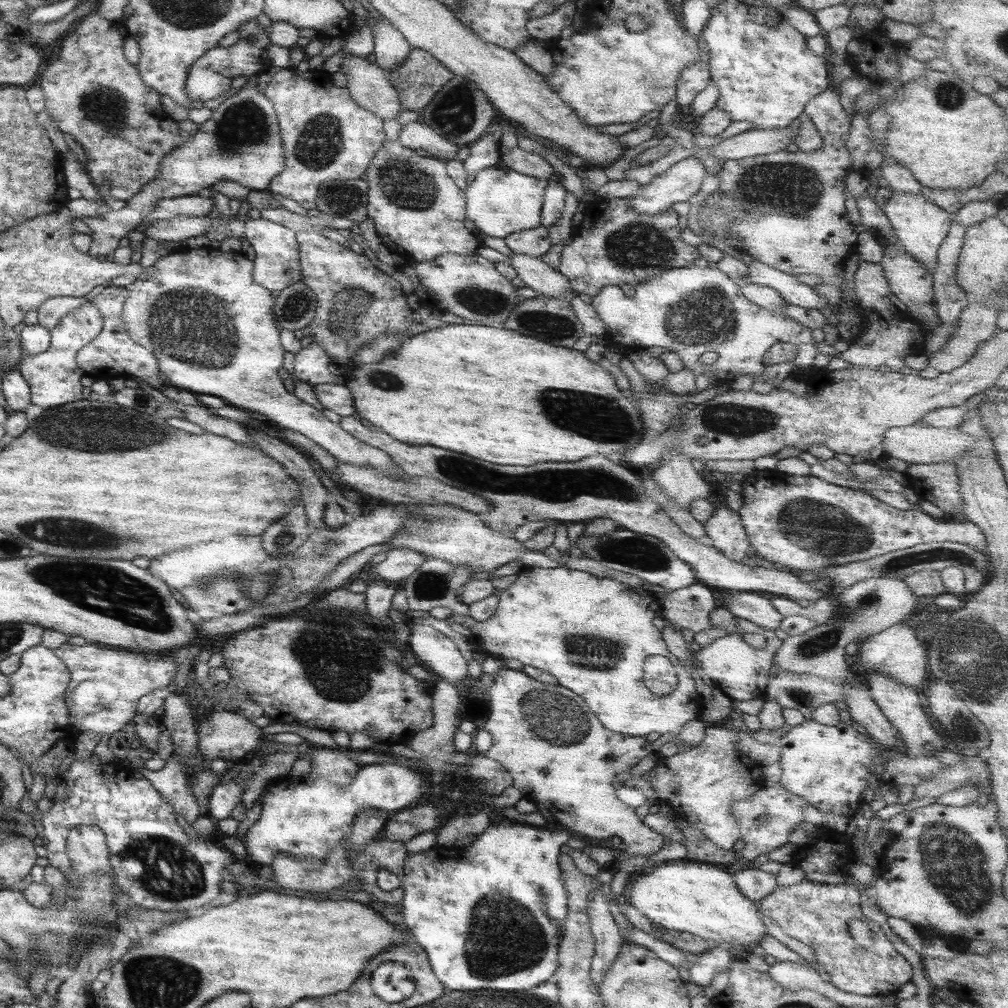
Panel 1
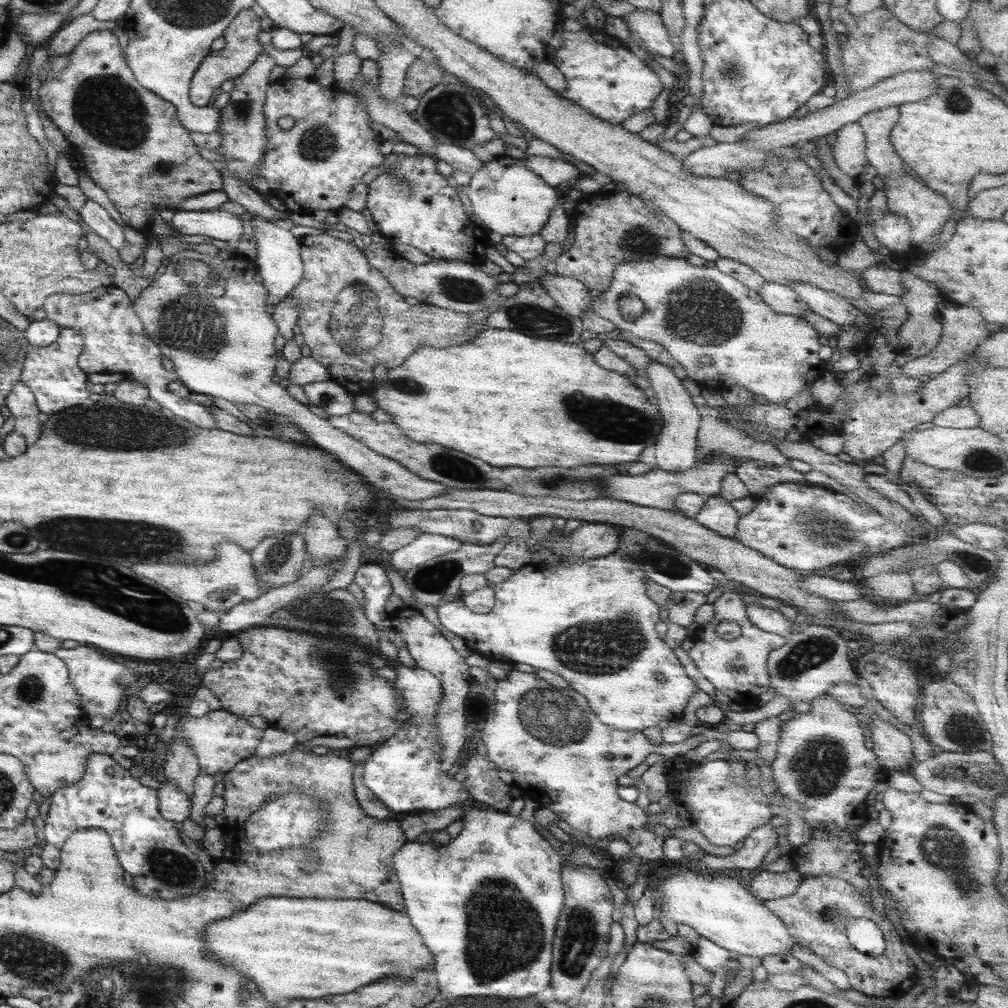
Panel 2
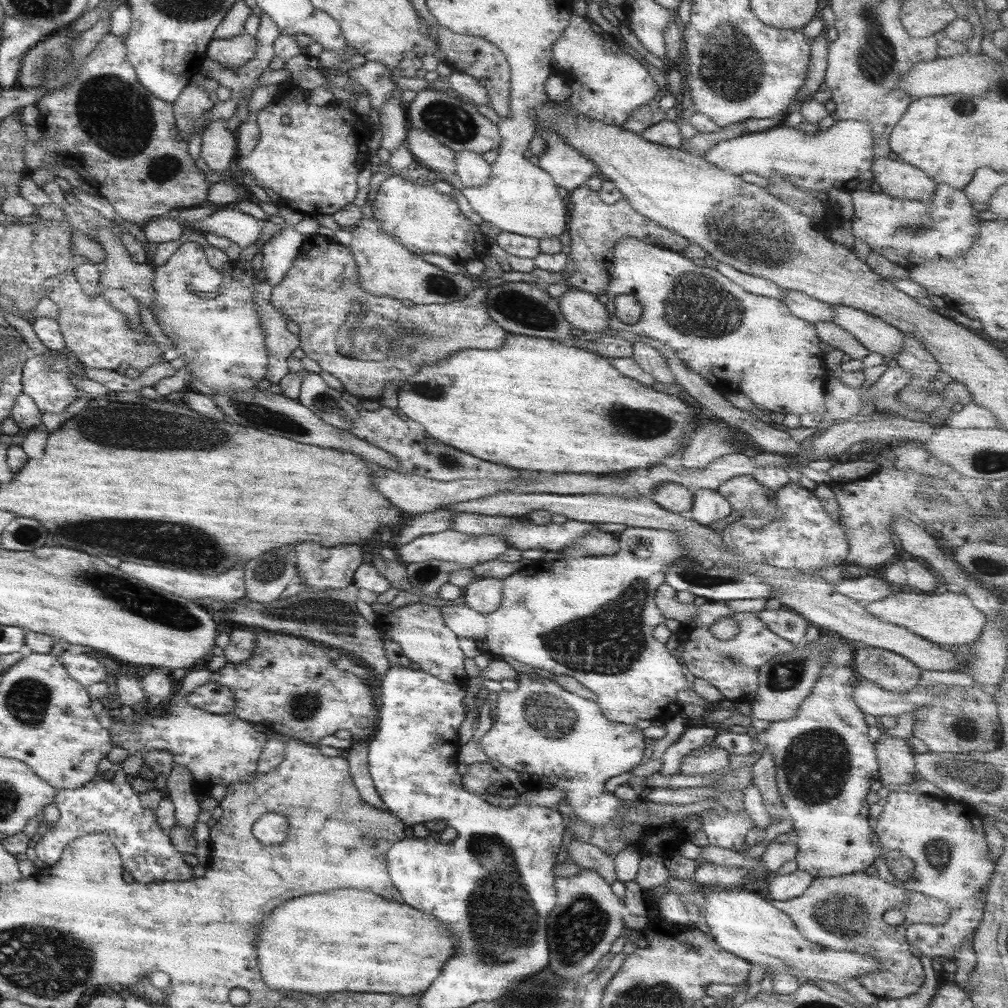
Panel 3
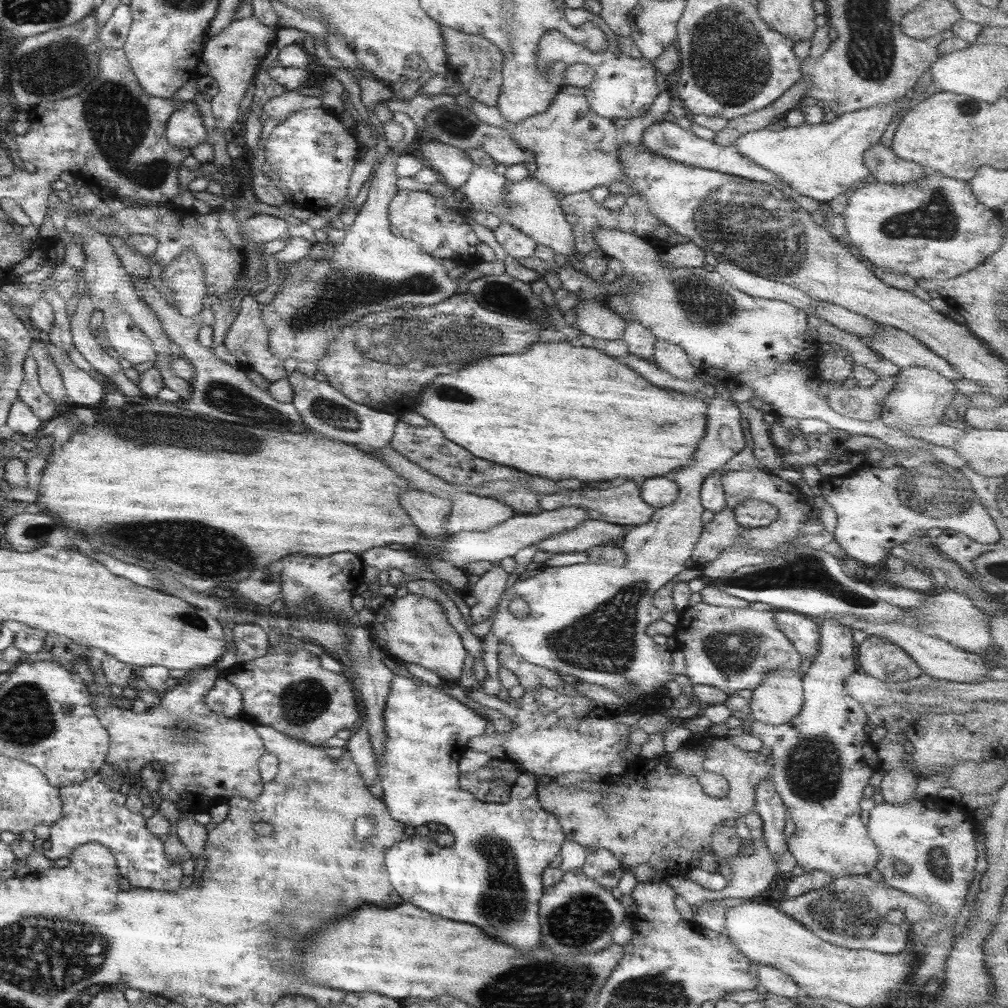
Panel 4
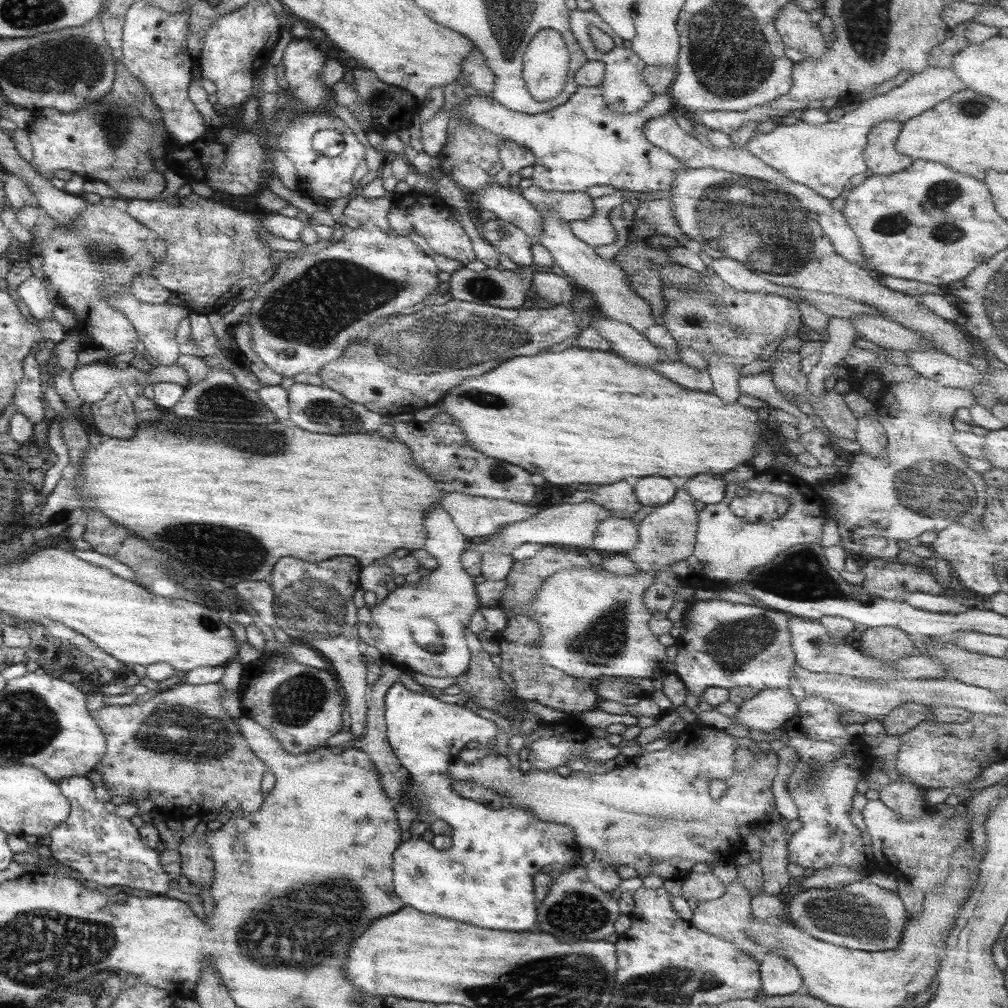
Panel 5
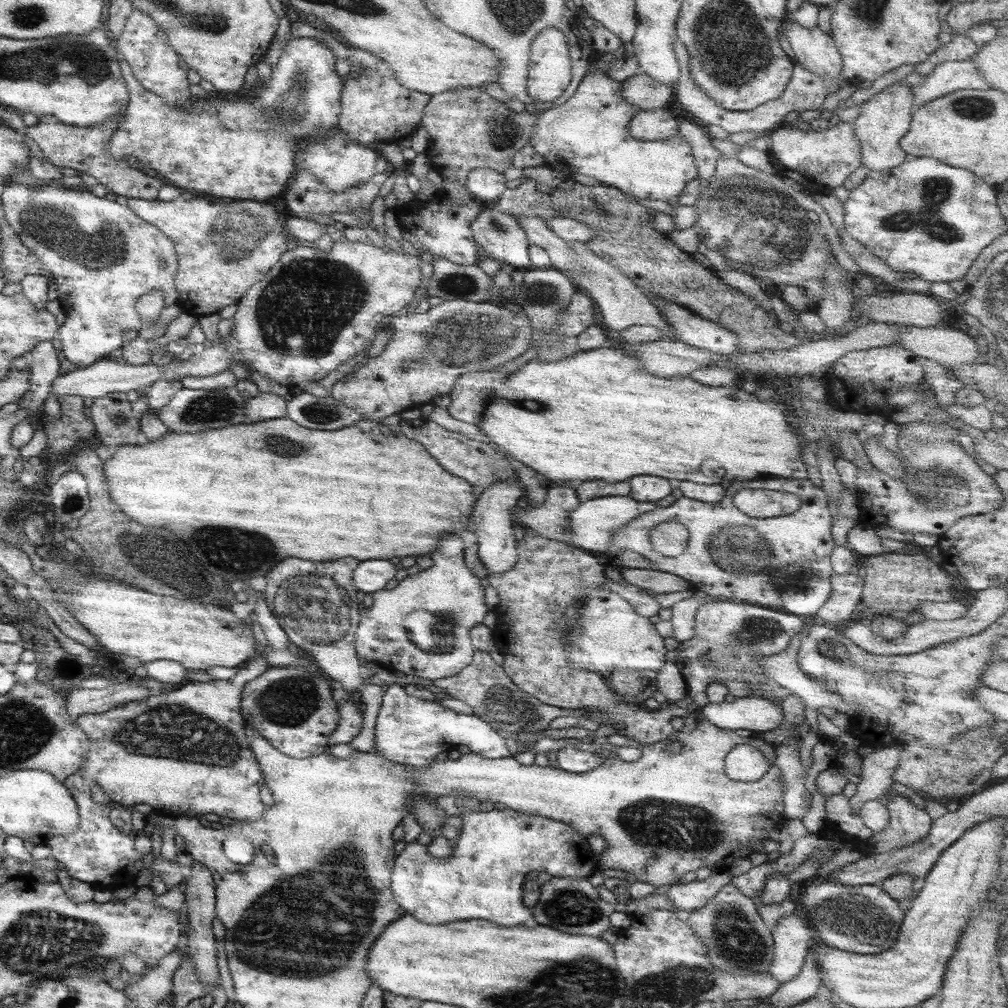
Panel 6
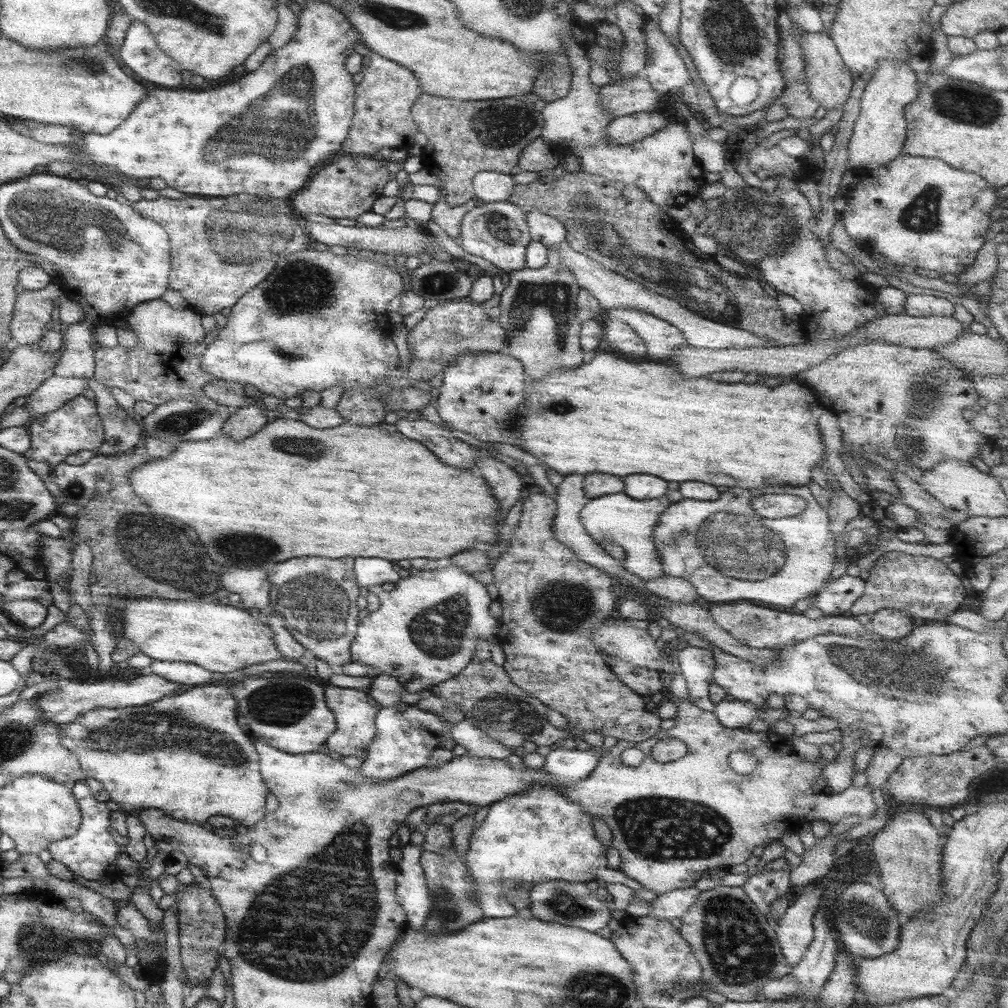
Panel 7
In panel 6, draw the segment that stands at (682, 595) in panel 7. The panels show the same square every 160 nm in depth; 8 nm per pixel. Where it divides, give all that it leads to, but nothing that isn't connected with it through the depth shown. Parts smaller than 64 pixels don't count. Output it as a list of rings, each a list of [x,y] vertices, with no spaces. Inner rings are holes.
[[[624,568],[620,575],[625,583],[655,594],[671,594],[692,589],[686,580],[657,569]]]

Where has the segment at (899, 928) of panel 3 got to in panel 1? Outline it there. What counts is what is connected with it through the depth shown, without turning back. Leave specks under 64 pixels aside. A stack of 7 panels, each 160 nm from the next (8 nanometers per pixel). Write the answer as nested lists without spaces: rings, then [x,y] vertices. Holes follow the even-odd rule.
[[[803,880],[791,886],[775,887],[771,894],[758,900],[758,912],[770,918],[791,938],[806,944],[815,953],[816,965],[827,973],[837,990],[856,995],[890,996],[910,982],[910,964],[894,950],[877,923],[866,920],[873,936],[872,944],[857,946],[848,933],[848,920],[865,920],[859,910],[859,891],[853,884],[828,884]]]

